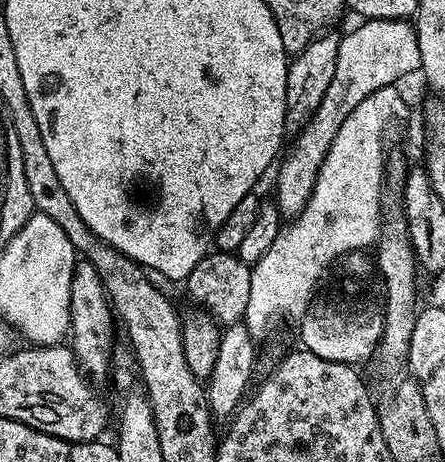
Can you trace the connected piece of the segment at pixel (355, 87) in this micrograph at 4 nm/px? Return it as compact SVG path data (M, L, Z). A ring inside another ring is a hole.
M364 19L359 23L361 25L357 29L341 36L334 79L330 79L330 87L326 95L322 95L318 111L310 119L310 123L306 123L303 129L291 138L292 146L290 141L279 162L280 174L276 177L274 204L279 209L281 218L297 217L306 207L314 191L318 171L330 151L330 143L334 143L334 135L338 135L338 127L342 127L346 115L350 115L350 111L354 111L354 107L358 107L358 103L362 103L366 95L374 95L374 91L387 85L396 85L403 77L408 77L420 69L416 31L407 20Z

